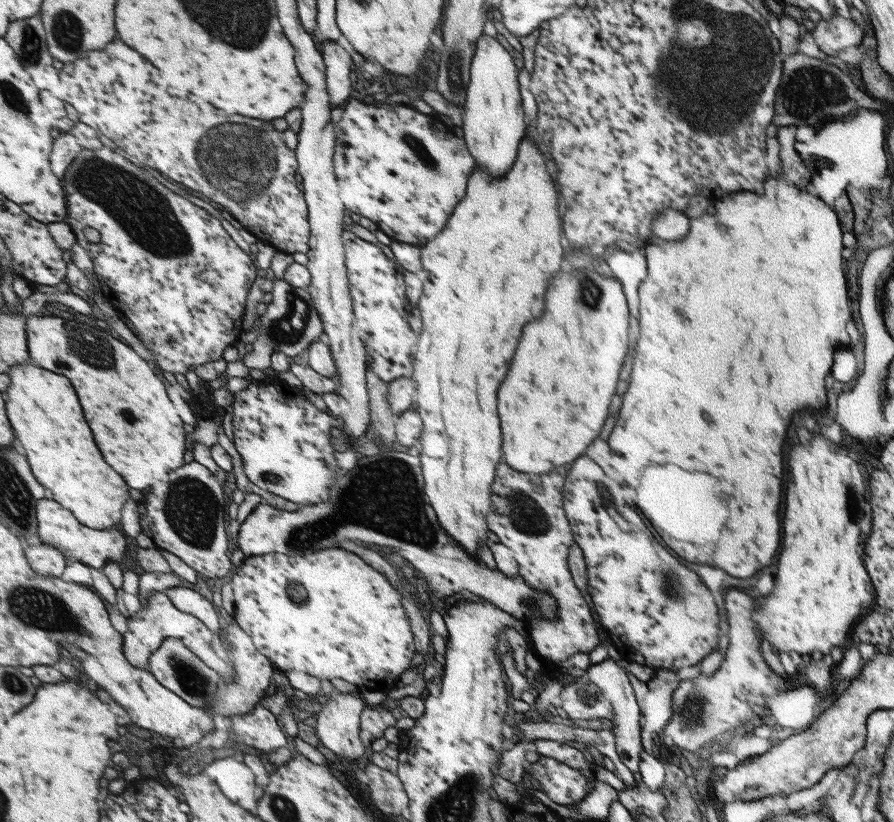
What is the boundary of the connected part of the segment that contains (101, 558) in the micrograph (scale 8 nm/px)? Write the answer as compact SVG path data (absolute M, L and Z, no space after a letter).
M43 498L38 506L38 516L40 516L40 532L42 534L40 540L46 546L55 550L62 550L62 553L70 559L77 559L86 564L86 566L93 567L98 571L103 571L114 562L124 562L128 558L128 538L126 533L115 528L108 530L100 530L86 526L70 509L66 508L61 502L55 498Z

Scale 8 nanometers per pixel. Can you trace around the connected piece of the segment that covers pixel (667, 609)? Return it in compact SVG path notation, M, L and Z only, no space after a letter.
M580 455L568 466L564 486L564 508L575 530L576 543L582 549L592 606L596 608L603 628L606 628L612 645L620 650L618 655L627 660L639 662L655 671L668 668L678 671L682 666L696 665L696 662L704 660L718 644L718 608L712 600L712 594L708 592L708 588L704 588L698 576L686 566L682 566L664 546L658 544L658 540L636 542L632 534L618 530L618 526L604 508L604 484L608 484L606 473L604 474L603 468L595 460L590 460L589 456Z

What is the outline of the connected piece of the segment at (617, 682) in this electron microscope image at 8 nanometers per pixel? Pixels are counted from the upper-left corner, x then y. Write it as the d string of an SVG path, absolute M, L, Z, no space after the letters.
M608 658L600 663L594 663L587 670L590 681L600 688L603 695L612 703L614 716L611 721L614 723L611 730L616 737L616 750L618 751L620 760L633 772L639 770L640 753L643 751L642 741L640 740L640 717L641 711L634 688L630 684L626 669L616 664L612 658Z

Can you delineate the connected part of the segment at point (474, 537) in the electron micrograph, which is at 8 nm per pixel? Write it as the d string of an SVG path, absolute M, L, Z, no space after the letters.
M524 140L519 155L515 160L512 170L506 172L506 176L494 178L489 172L480 168L471 175L469 182L472 182L467 187L468 200L464 200L464 204L460 204L460 208L456 208L456 218L450 216L450 220L446 222L446 226L439 232L430 242L420 245L422 268L426 272L426 279L423 282L423 293L420 297L417 307L421 310L424 328L422 333L417 333L413 358L413 379L417 386L416 410L422 417L424 428L418 440L420 449L421 462L423 467L423 476L425 478L425 489L427 490L428 498L431 500L433 508L436 512L440 512L440 520L444 520L444 528L448 528L448 536L452 538L462 547L466 549L468 554L477 558L476 550L480 544L488 545L491 543L488 540L488 532L490 532L487 514L491 512L492 499L490 498L491 484L496 478L497 466L503 460L502 450L502 433L501 422L498 414L497 392L498 386L504 382L506 374L508 374L508 364L512 362L514 350L518 348L518 340L522 336L522 328L526 322L530 320L538 320L542 316L544 310L544 294L548 290L548 280L560 270L562 264L562 256L564 256L564 248L560 244L560 234L562 234L562 222L558 220L558 190L556 186L552 186L552 178L546 172L546 158L540 152L540 148L533 140Z

